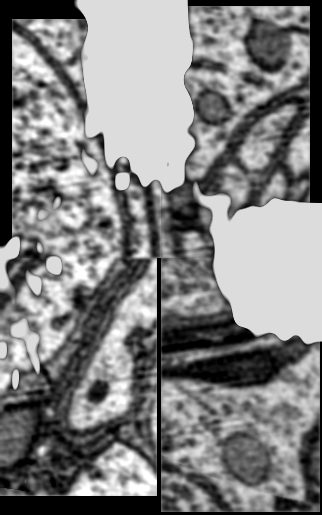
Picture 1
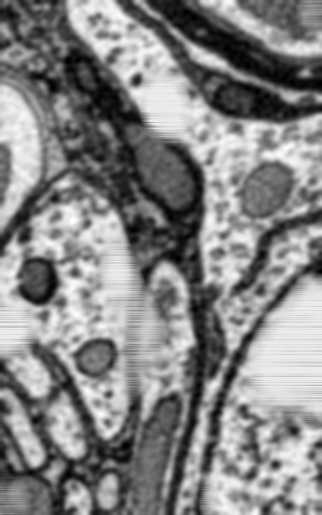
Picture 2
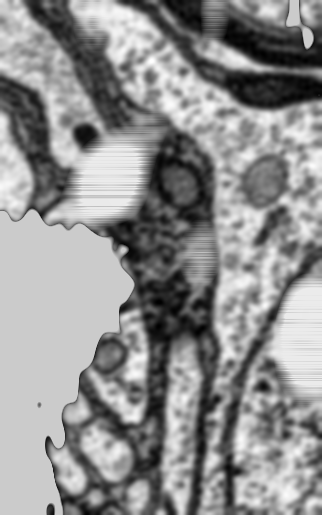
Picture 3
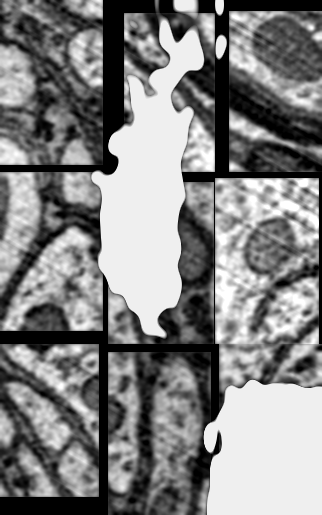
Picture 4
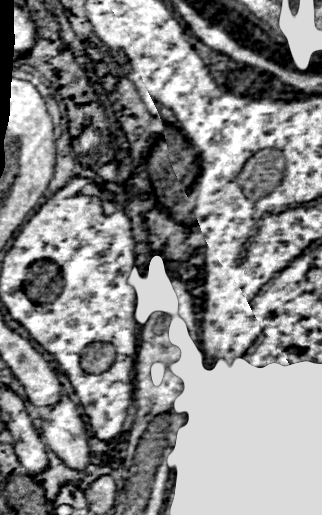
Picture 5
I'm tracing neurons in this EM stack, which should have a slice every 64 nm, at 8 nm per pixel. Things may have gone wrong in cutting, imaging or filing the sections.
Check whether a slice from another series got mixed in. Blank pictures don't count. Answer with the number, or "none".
none

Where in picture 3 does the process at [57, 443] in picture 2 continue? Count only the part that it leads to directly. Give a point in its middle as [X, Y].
[108, 451]

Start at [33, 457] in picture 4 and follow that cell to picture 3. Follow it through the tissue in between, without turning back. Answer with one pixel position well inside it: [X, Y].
[69, 475]

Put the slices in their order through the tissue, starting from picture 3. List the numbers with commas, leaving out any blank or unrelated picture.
3, 1, 4, 5, 2

